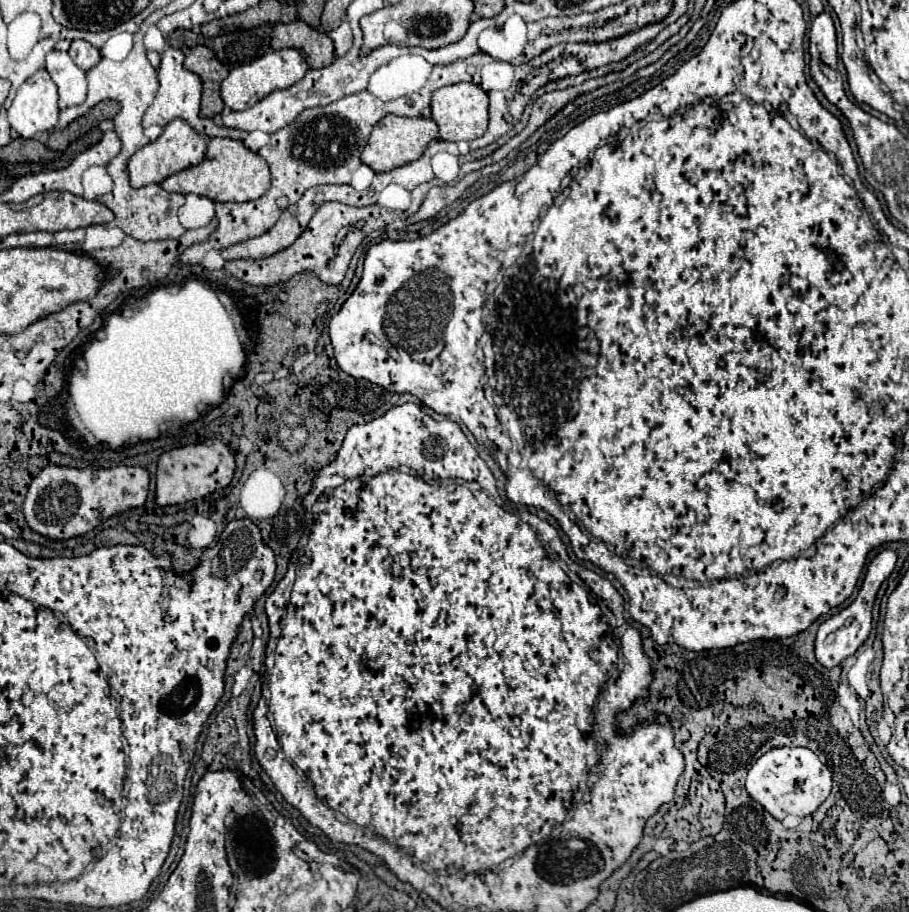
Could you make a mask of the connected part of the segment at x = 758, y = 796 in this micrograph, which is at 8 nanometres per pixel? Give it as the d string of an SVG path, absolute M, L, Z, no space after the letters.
M775 748L763 754L749 770L745 790L759 802L775 820L783 820L793 814L805 818L813 814L831 792L829 768L807 748Z

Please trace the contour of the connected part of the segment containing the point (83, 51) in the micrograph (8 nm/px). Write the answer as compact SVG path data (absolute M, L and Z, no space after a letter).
M75 40L69 48L69 56L73 58L73 62L81 68L81 70L91 70L99 60L101 60L101 54L95 46L91 46L89 42L85 40Z

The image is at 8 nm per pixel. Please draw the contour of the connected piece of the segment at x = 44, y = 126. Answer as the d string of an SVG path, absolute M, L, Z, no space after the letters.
M45 68L37 70L21 84L9 108L9 124L21 138L33 138L39 132L49 132L59 120L57 84Z

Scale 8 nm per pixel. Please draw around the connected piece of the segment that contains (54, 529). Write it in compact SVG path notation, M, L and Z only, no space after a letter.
M47 466L33 478L25 496L23 512L27 526L51 540L69 540L83 536L99 526L99 522L123 514L129 508L143 506L149 492L149 472L137 466L113 466L105 470L77 470Z

